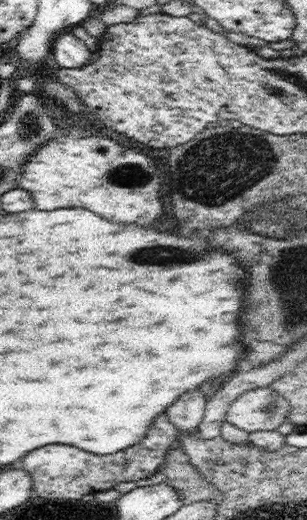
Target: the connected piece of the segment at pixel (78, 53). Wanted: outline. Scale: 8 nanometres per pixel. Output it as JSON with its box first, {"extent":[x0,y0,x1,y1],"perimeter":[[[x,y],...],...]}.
{"extent":[50,30,94,69],"perimeter":[[[68,30],[52,41],[50,59],[56,67],[85,69],[85,66],[93,61],[94,53],[81,39]]]}

